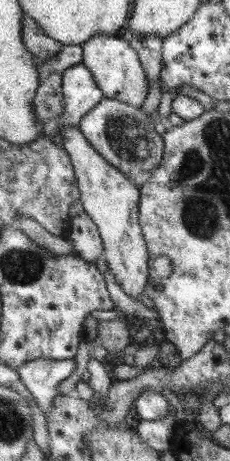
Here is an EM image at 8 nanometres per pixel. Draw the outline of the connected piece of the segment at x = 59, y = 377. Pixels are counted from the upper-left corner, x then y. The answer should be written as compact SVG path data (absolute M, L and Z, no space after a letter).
M39 358L25 362L17 368L20 381L29 390L36 400L39 409L46 416L52 413L54 400L60 397L60 384L72 376L72 370L76 366L74 359L52 360Z

